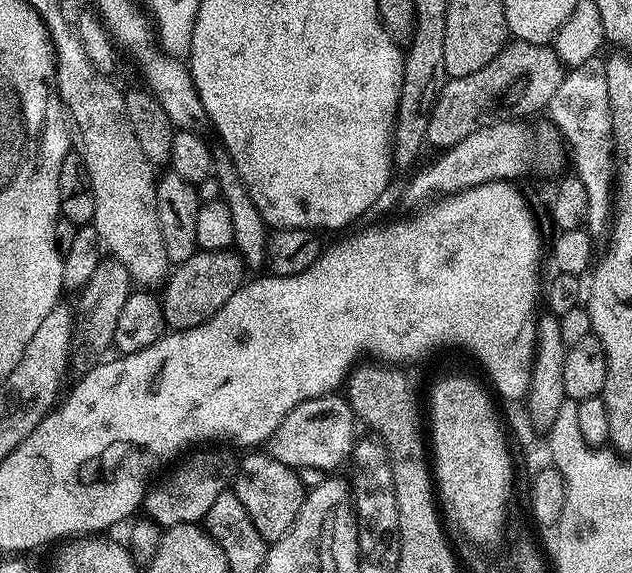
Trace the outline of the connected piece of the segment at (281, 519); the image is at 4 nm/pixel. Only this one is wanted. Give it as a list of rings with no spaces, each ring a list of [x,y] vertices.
[[[245,453],[245,456],[240,456],[239,462],[236,464],[235,478],[231,484],[232,490],[237,492],[239,501],[243,501],[243,509],[247,509],[247,517],[251,517],[251,525],[255,525],[255,529],[259,529],[259,533],[266,541],[282,539],[291,529],[291,525],[299,513],[307,489],[301,483],[300,474],[294,468],[283,465],[283,461],[275,461],[275,457],[271,457],[268,453],[249,454],[253,453]]]

